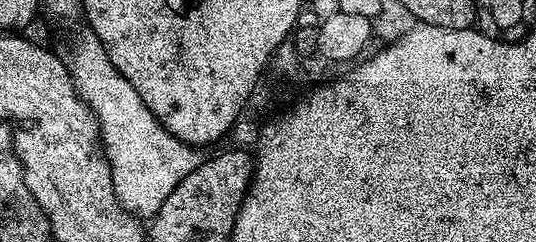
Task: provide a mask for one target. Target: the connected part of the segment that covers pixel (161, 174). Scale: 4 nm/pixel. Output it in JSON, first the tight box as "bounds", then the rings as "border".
{"bounds":[64,25,203,221],"border":[[[85,25],[79,27],[79,31],[71,37],[70,44],[66,47],[66,55],[64,54],[66,68],[78,96],[86,103],[86,108],[94,113],[94,121],[98,125],[100,136],[100,151],[106,166],[110,168],[118,203],[128,214],[137,215],[139,220],[149,221],[154,218],[160,205],[164,205],[168,193],[172,193],[172,189],[176,189],[176,185],[180,185],[180,181],[184,181],[184,177],[188,177],[188,173],[192,173],[192,169],[196,169],[202,163],[203,152],[189,143],[180,141],[172,133],[168,133],[164,125],[160,125],[160,121],[150,112],[148,105],[140,101],[140,93],[132,89],[128,77],[121,75],[116,65],[112,65],[108,53],[104,53],[104,45],[100,45],[94,30]]]}

